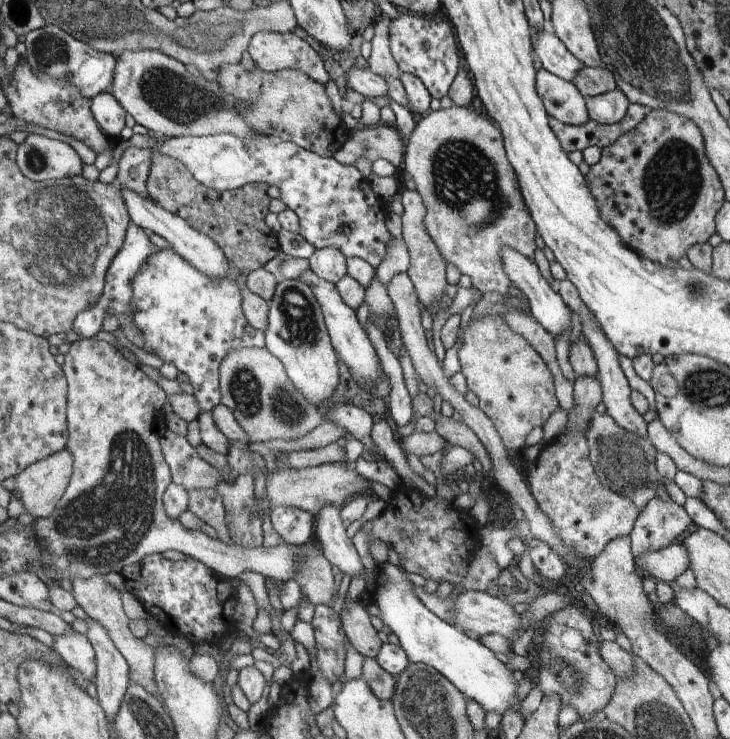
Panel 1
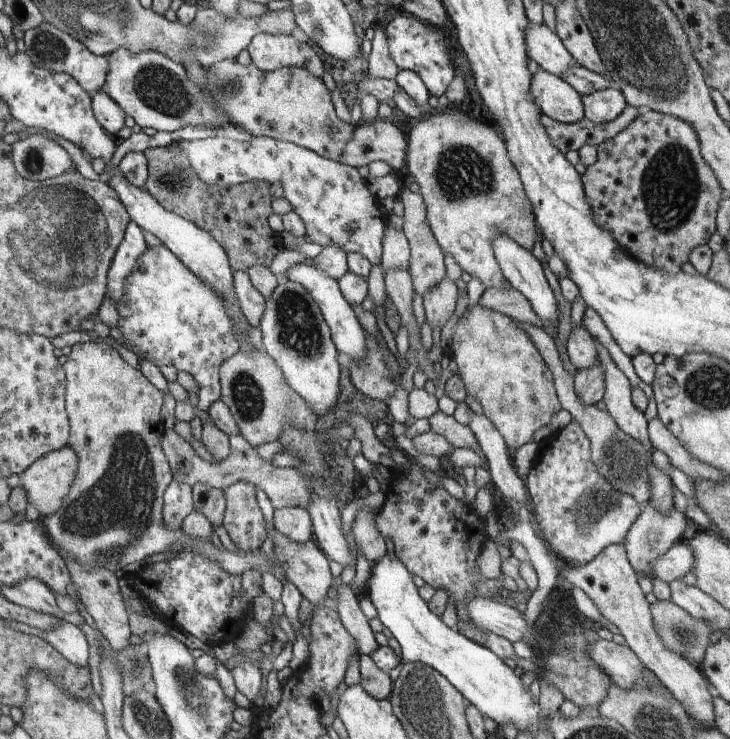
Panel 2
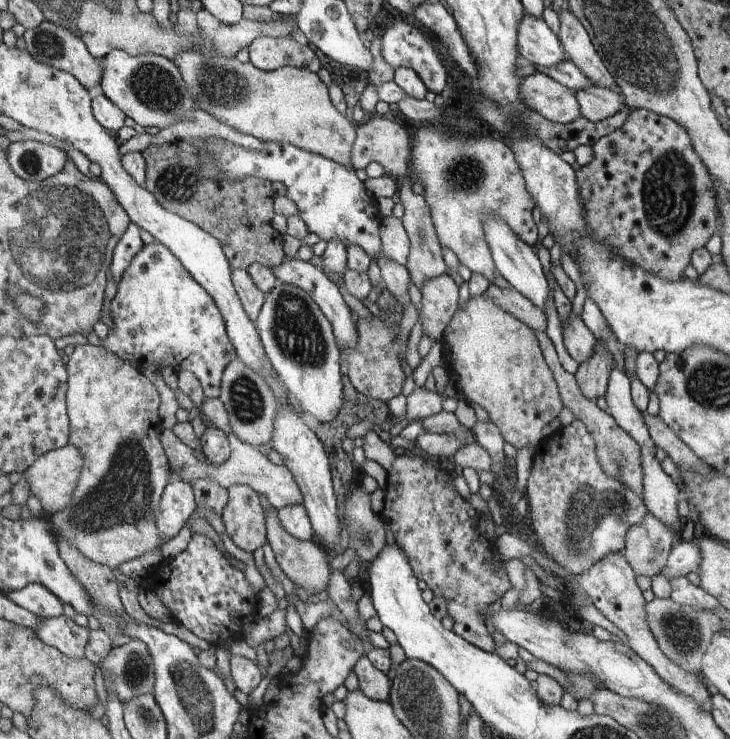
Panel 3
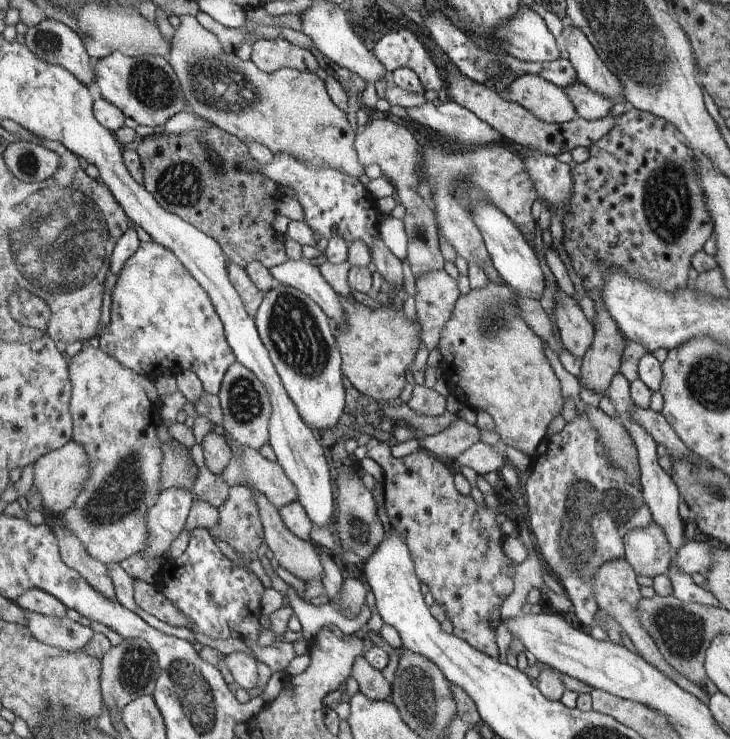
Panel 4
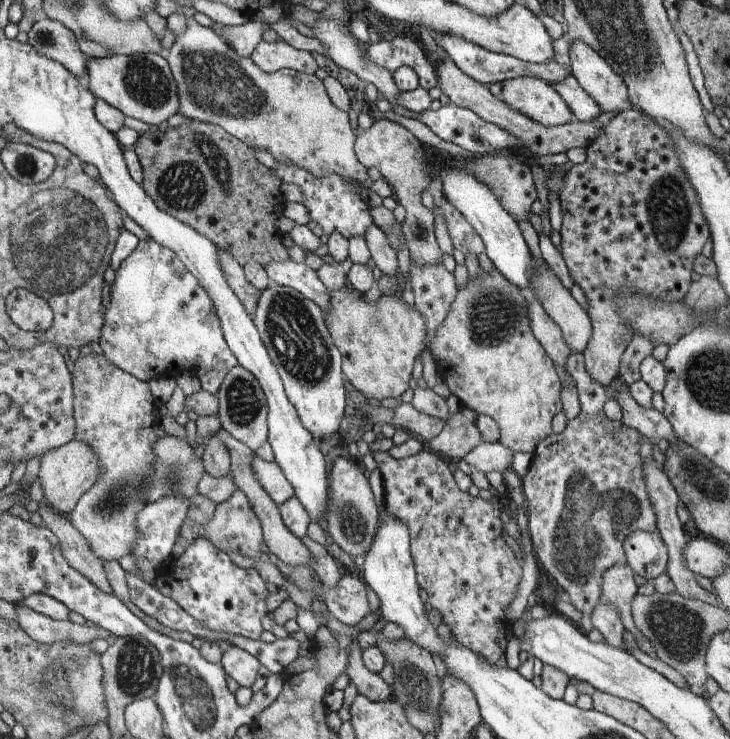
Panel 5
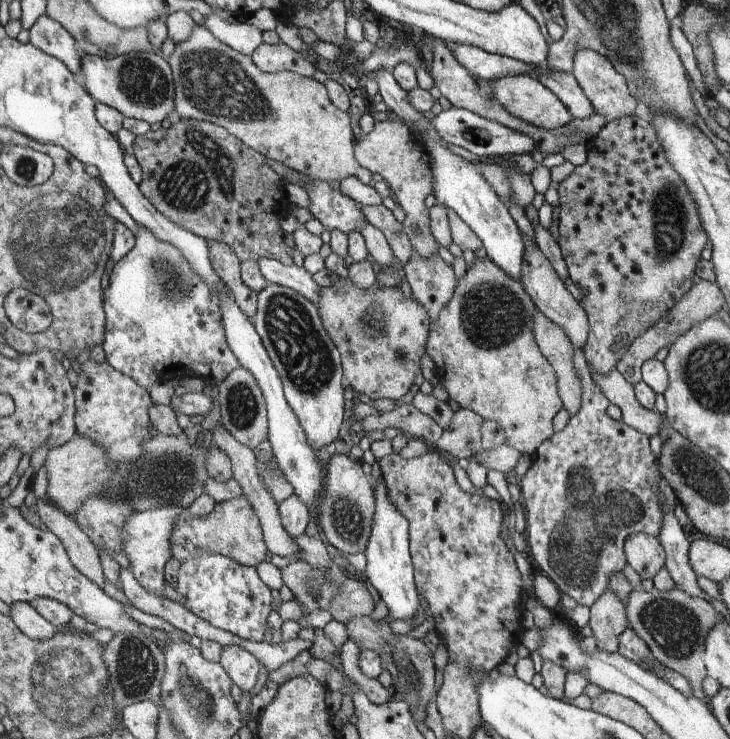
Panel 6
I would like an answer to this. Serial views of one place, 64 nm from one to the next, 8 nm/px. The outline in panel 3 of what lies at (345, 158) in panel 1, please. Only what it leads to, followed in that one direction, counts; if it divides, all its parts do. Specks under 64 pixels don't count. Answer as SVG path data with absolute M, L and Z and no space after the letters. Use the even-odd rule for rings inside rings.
M368 117L360 124L358 140L354 144L351 161L354 169L365 169L367 164L377 162L394 180L400 180L395 198L405 208L401 221L409 238L409 255L407 256L406 267L410 272L412 282L421 289L421 286L429 278L446 273L447 264L443 259L443 248L435 231L431 212L424 195L412 191L415 180L411 172L412 147L408 130L406 130L404 124L398 124L395 117Z

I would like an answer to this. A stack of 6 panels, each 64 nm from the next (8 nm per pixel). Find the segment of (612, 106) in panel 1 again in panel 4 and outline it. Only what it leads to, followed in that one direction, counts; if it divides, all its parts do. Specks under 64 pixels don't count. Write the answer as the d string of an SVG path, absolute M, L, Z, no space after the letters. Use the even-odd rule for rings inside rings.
M574 81L562 88L575 104L577 116L587 121L603 119L614 105L614 101L592 92L580 81Z

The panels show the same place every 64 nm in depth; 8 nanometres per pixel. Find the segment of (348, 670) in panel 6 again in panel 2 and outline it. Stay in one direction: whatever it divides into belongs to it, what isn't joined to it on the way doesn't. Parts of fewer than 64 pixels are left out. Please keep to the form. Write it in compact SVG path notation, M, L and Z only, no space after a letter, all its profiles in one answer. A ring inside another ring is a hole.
M359 655L360 686L376 699L388 699L392 692L394 675L380 670L370 655Z

